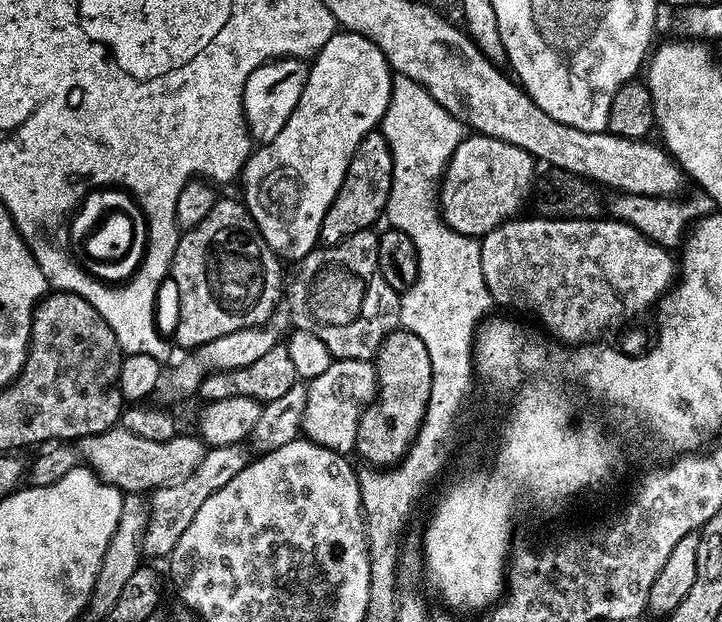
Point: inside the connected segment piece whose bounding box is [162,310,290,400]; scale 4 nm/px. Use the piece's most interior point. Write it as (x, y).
(232, 351)

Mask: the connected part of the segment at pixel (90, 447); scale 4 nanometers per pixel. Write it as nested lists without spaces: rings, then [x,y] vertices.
[[[119,426],[102,434],[83,436],[78,442],[79,459],[97,473],[100,479],[125,494],[148,494],[155,489],[182,482],[182,478],[190,478],[190,474],[198,470],[205,451],[204,441],[196,434],[178,434],[167,442],[149,442]]]

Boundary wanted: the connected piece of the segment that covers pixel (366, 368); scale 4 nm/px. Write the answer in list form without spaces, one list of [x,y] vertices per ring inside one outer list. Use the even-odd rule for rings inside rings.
[[[333,360],[330,370],[307,381],[306,387],[308,401],[304,411],[303,435],[323,448],[341,454],[351,453],[356,446],[360,418],[365,408],[376,399],[375,363],[372,360]]]

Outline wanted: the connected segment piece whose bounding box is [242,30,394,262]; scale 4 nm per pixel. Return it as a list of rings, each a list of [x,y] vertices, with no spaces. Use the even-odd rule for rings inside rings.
[[[337,31],[311,61],[302,98],[298,98],[298,106],[294,114],[286,118],[286,126],[282,126],[278,138],[269,144],[260,144],[257,152],[255,149],[244,163],[242,203],[270,250],[274,250],[281,261],[298,262],[320,244],[322,218],[326,218],[326,210],[330,210],[330,202],[334,202],[334,194],[338,194],[342,186],[354,150],[386,114],[393,75],[387,58],[370,38],[357,32]]]

